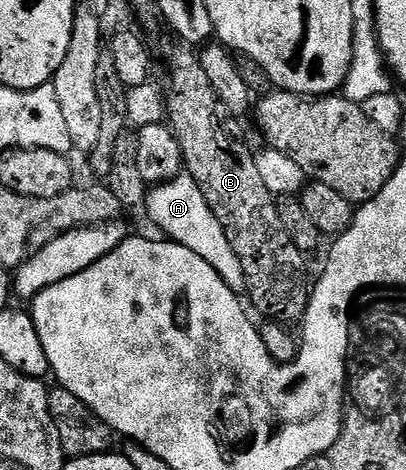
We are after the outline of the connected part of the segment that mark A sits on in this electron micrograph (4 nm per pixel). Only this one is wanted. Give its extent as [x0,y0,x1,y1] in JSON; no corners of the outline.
[145,173,246,293]

